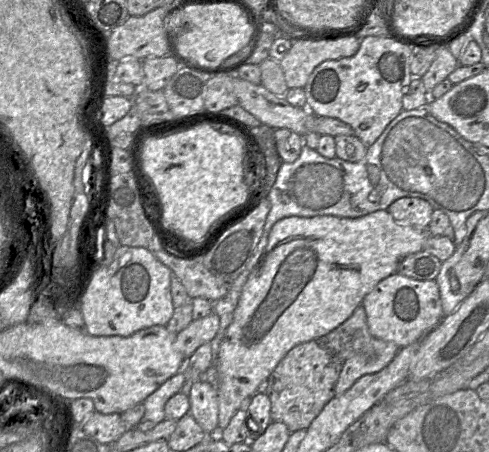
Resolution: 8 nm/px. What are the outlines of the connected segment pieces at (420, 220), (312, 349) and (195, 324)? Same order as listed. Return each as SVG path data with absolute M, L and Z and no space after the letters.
M416 197L399 198L387 209L395 221L418 230L427 230L433 210L429 202Z
M323 337L293 347L264 383L263 391L267 393L271 401L272 421L283 422L290 432L307 429L324 406L336 395L335 387L342 370L342 364L343 361L325 347Z
M212 312L208 316L192 320L192 322L176 335L174 349L184 358L189 358L200 346L215 338L220 325L217 314Z

